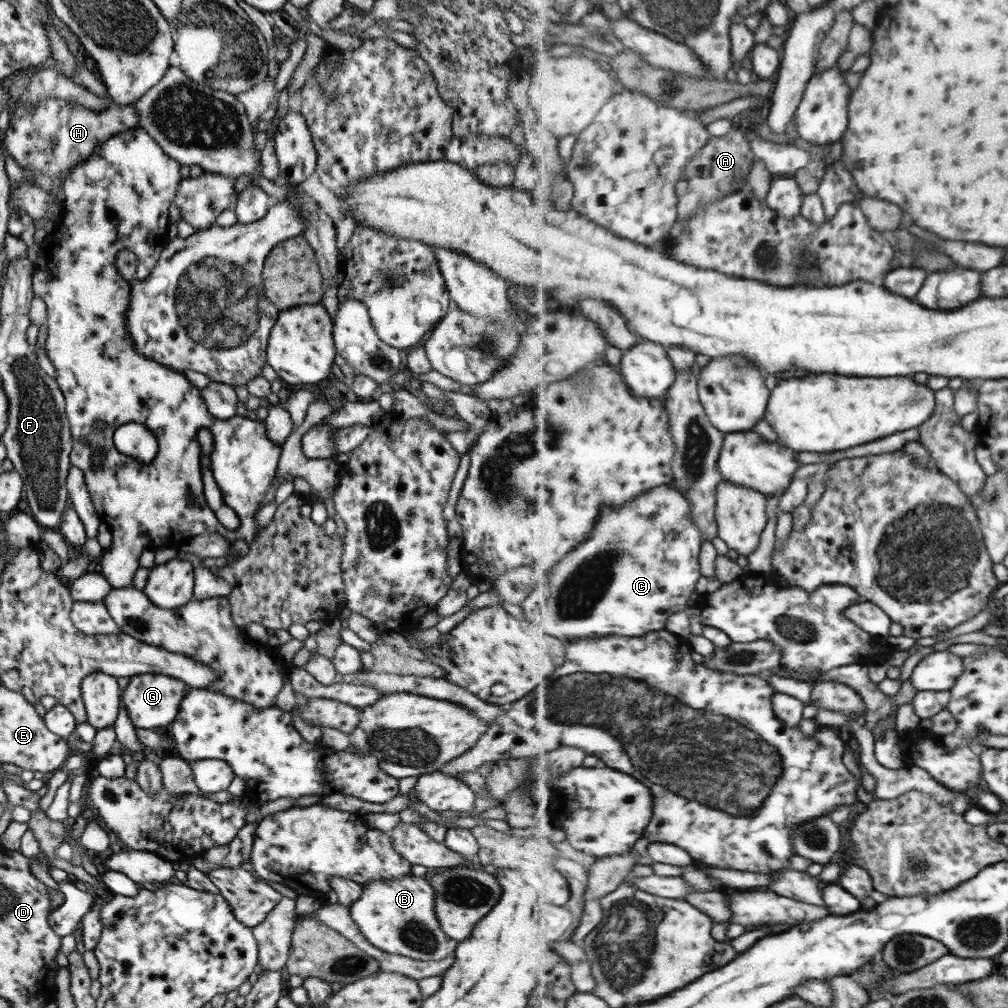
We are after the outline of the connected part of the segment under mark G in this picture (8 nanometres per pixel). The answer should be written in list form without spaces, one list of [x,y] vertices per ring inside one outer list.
[[[145,673],[130,677],[127,686],[121,690],[121,703],[127,709],[134,728],[150,729],[165,726],[172,722],[180,707],[188,687],[181,680],[161,673]]]

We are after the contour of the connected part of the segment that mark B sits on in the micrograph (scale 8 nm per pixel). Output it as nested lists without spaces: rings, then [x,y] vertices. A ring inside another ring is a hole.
[[[406,874],[401,878],[392,878],[389,880],[371,880],[362,885],[362,893],[359,898],[352,902],[348,907],[349,918],[357,926],[359,932],[365,937],[365,940],[372,944],[376,949],[388,952],[389,954],[398,954],[406,956],[413,960],[443,960],[452,955],[458,941],[449,938],[440,928],[435,911],[433,911],[433,889],[428,882],[421,877]]]

